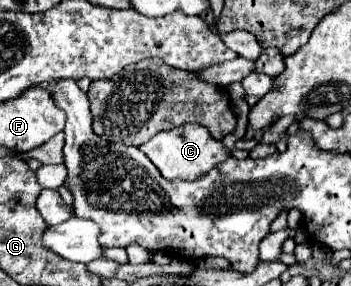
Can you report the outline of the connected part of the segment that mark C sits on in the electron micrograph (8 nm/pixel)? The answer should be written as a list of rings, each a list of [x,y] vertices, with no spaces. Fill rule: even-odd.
[[[186,123],[184,127],[176,127],[172,131],[160,131],[160,135],[154,135],[148,143],[144,143],[140,151],[156,165],[156,169],[166,179],[196,179],[198,175],[208,173],[230,157],[228,149],[220,141],[214,141],[208,131],[204,131],[204,127],[196,123]]]

